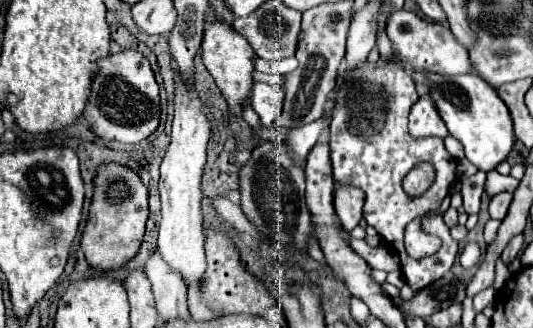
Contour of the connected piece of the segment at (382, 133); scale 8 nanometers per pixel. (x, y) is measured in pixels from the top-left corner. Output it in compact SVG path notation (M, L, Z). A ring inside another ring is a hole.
M379 59L377 63L365 61L363 65L345 71L343 77L337 77L337 85L331 93L331 99L335 103L329 123L333 177L337 183L355 185L365 191L367 199L363 207L363 217L369 225L377 229L377 233L387 241L387 245L395 249L401 259L403 277L413 289L413 293L417 293L437 281L443 273L447 273L459 253L457 241L449 235L449 227L443 223L443 217L427 217L429 211L435 211L441 205L441 201L449 193L449 185L455 183L457 159L449 155L441 139L411 139L407 131L407 115L413 103L417 103L419 95L415 91L413 79L397 59ZM421 161L431 163L437 171L437 177L427 193L423 193L421 197L409 197L403 191L401 181L409 173L409 169L413 169ZM417 217L423 217L421 229L425 233L431 233L441 239L441 249L435 255L419 261L411 259L403 245L405 227Z

